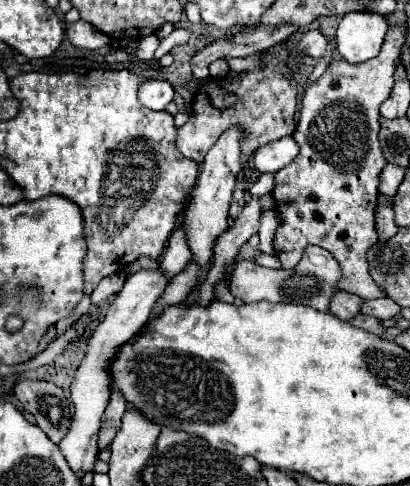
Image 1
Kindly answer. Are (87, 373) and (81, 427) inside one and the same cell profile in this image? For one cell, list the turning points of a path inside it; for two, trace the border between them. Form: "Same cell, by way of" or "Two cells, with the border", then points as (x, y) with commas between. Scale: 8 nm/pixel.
Same cell, by way of (88, 400)

